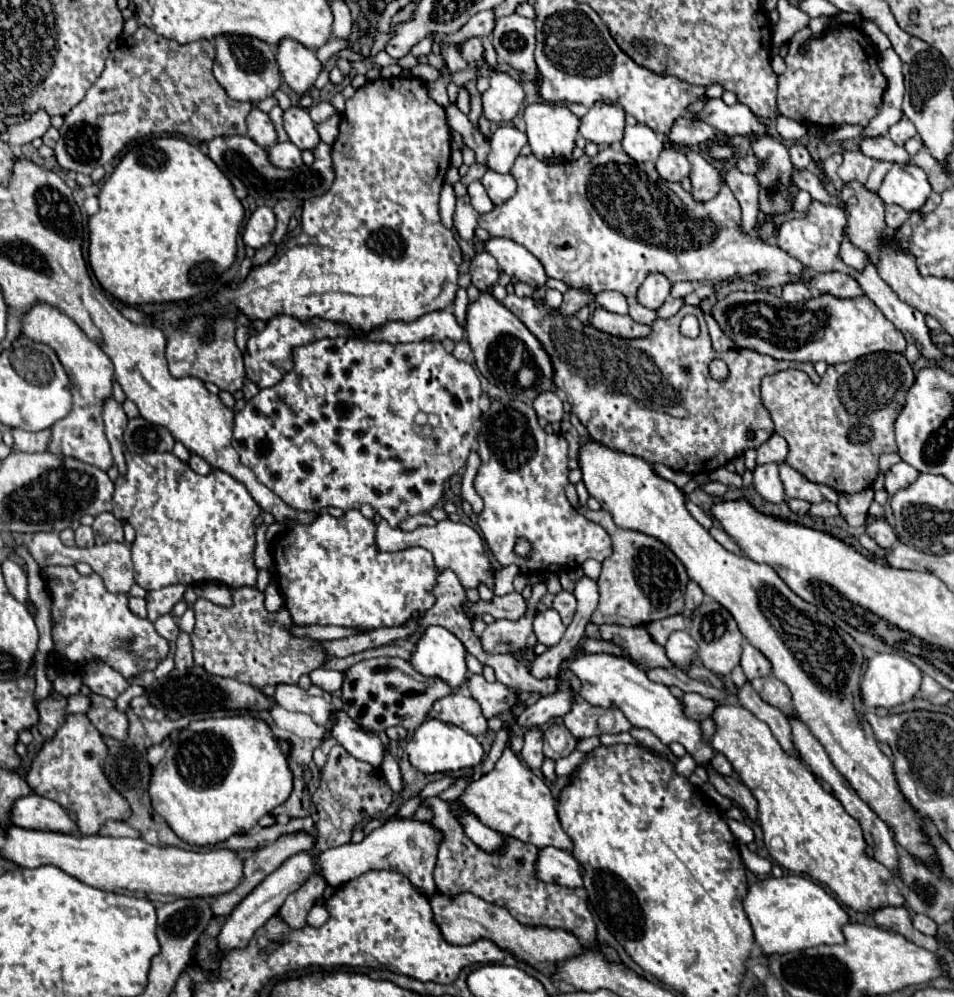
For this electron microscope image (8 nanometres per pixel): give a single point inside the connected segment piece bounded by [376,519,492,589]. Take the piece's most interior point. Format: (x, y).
(456, 546)

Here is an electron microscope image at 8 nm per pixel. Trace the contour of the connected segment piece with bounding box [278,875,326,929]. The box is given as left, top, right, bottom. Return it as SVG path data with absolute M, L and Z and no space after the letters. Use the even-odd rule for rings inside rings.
M320 875L310 877L298 891L288 895L288 899L284 901L284 905L278 911L278 917L290 929L302 929L306 925L306 917L308 917L308 911L312 909L312 905L322 901L324 887L326 887L326 883Z

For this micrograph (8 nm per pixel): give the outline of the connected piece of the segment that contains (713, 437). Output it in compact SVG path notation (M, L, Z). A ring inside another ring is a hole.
M508 295L502 305L508 307L542 343L542 349L548 353L554 367L554 385L566 395L572 405L572 413L580 419L580 423L596 441L616 451L642 457L648 463L662 463L674 471L684 471L688 475L704 471L712 473L714 469L726 465L730 459L742 455L748 447L760 447L774 433L774 423L760 397L760 381L764 375L774 375L786 369L800 369L814 383L820 383L820 377L816 375L812 363L780 363L778 359L760 355L752 349L732 349L728 353L714 351L712 341L708 337L704 313L692 305L684 305L670 319L656 319L652 325L652 333L642 339L624 339L608 335L592 325L584 325L576 315L562 315L560 311L548 307L542 299L534 297L520 299L516 295ZM688 313L696 315L700 321L700 335L694 339L684 337L680 333L680 321ZM714 359L722 359L728 365L730 375L726 381L716 381L710 375L708 365Z

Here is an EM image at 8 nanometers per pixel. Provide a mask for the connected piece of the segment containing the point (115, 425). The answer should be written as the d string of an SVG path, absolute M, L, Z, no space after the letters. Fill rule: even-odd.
M108 397L102 405L102 419L104 419L106 439L108 439L112 455L114 455L114 463L118 465L120 473L124 473L126 463L124 463L124 455L122 455L122 433L124 433L124 425L128 423L128 417L122 411L122 405L118 401L114 401L112 397Z

